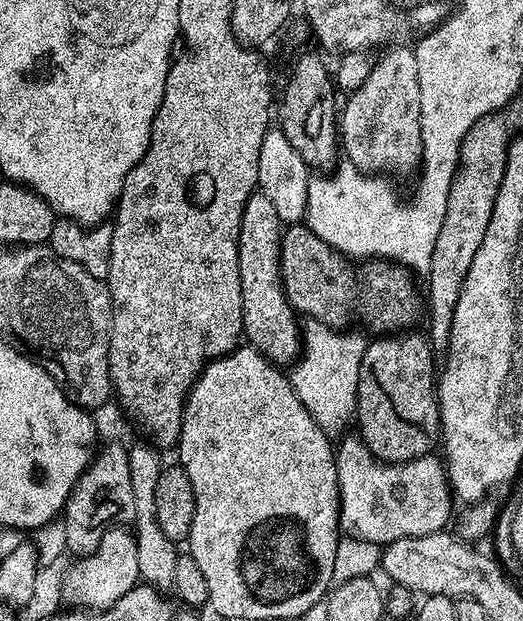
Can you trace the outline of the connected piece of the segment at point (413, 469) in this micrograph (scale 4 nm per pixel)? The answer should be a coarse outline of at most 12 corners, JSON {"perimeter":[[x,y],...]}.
{"perimeter":[[337,443],[339,521],[386,545],[448,526],[444,460]]}

